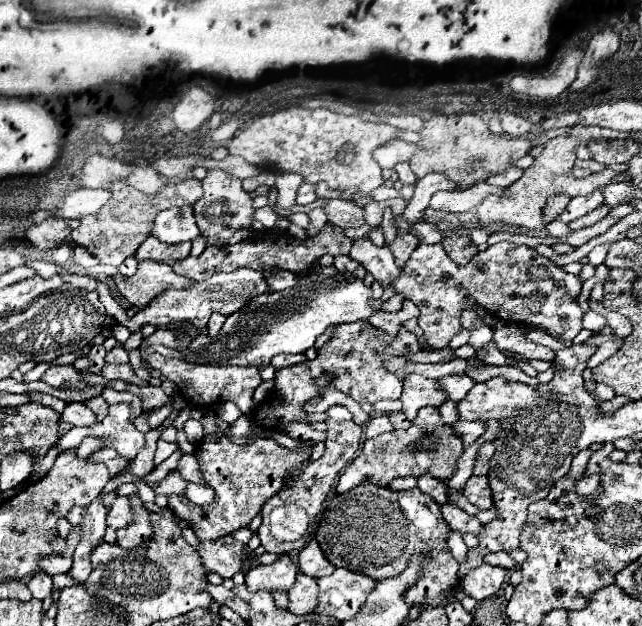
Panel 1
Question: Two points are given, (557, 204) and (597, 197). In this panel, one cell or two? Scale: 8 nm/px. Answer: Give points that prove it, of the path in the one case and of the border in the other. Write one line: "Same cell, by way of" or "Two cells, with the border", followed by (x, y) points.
Two cells, with the border (556, 221), (556, 217), (558, 217), (565, 210), (565, 208), (568, 206), (570, 202), (570, 199)

